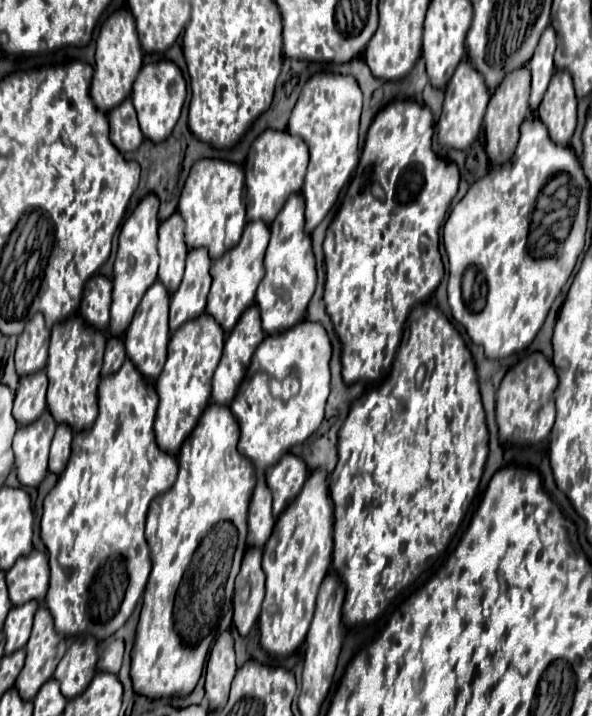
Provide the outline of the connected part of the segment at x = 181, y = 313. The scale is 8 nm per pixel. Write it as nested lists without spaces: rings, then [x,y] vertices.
[[[194,248],[186,258],[186,272],[178,292],[170,300],[170,334],[174,334],[184,322],[204,314],[206,296],[210,290],[210,256],[206,248]]]

